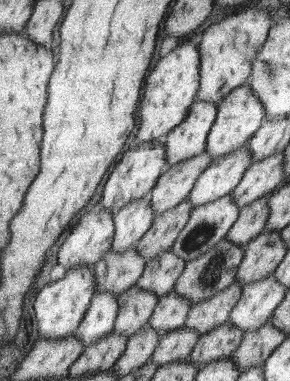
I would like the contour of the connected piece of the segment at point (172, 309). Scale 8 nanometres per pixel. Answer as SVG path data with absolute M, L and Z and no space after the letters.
M172 291L159 298L158 306L155 308L149 325L160 335L184 328L187 326L188 315L190 315L192 307L193 304L188 298Z

